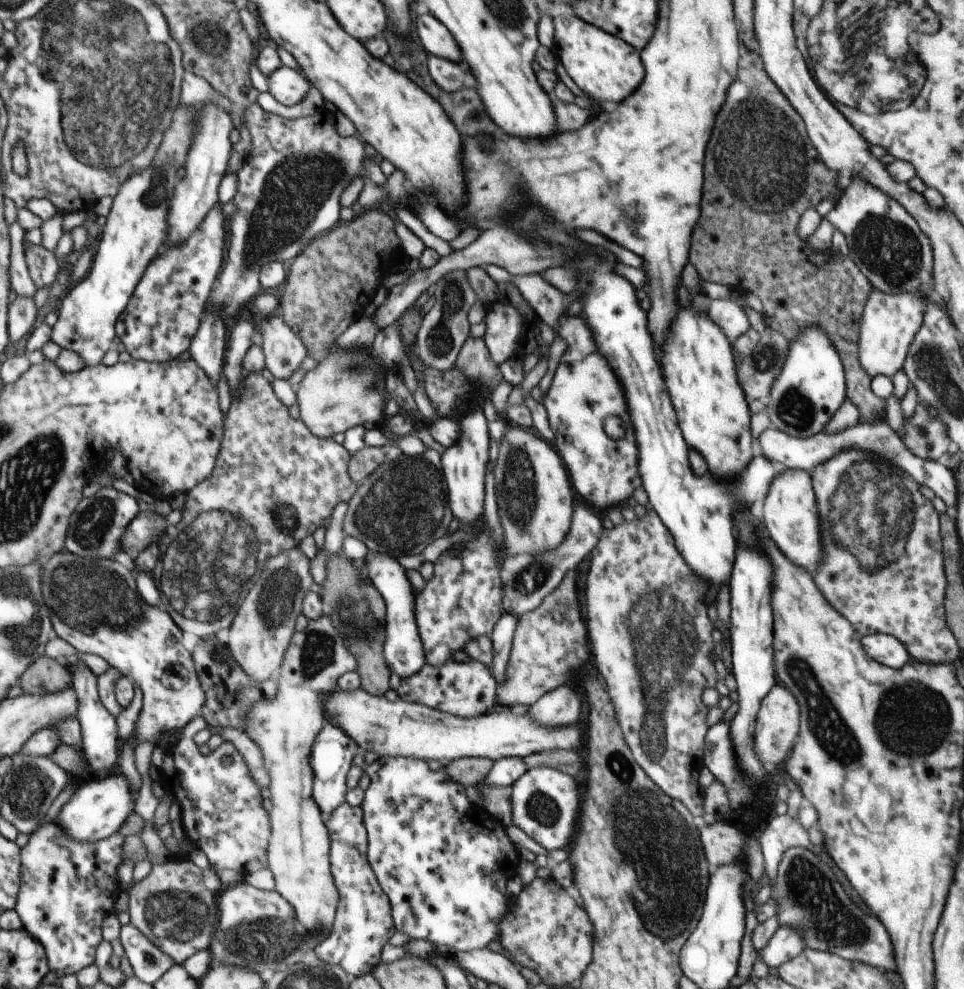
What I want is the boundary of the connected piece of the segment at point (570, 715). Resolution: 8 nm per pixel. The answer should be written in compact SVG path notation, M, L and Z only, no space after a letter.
M560 685L532 704L527 715L536 724L546 724L548 728L578 724L582 712L582 699L572 686Z

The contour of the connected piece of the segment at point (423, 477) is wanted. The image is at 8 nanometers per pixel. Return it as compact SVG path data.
M428 449L414 456L402 453L396 460L380 463L358 486L348 503L342 530L347 536L364 542L370 552L396 559L414 556L422 554L434 540L449 534L454 516L438 451Z

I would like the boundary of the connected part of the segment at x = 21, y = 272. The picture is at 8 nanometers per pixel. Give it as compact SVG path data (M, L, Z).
M14 222L10 225L10 238L12 238L12 254L10 254L10 286L14 290L16 296L34 296L36 294L36 286L30 278L30 272L25 260L25 250L23 247L23 238L25 230Z

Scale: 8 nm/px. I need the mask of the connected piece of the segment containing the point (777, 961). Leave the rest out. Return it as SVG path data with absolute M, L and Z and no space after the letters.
M782 926L774 932L768 946L757 952L757 956L760 956L760 960L764 960L764 964L769 968L777 968L783 962L802 954L806 949L800 930L792 926Z

